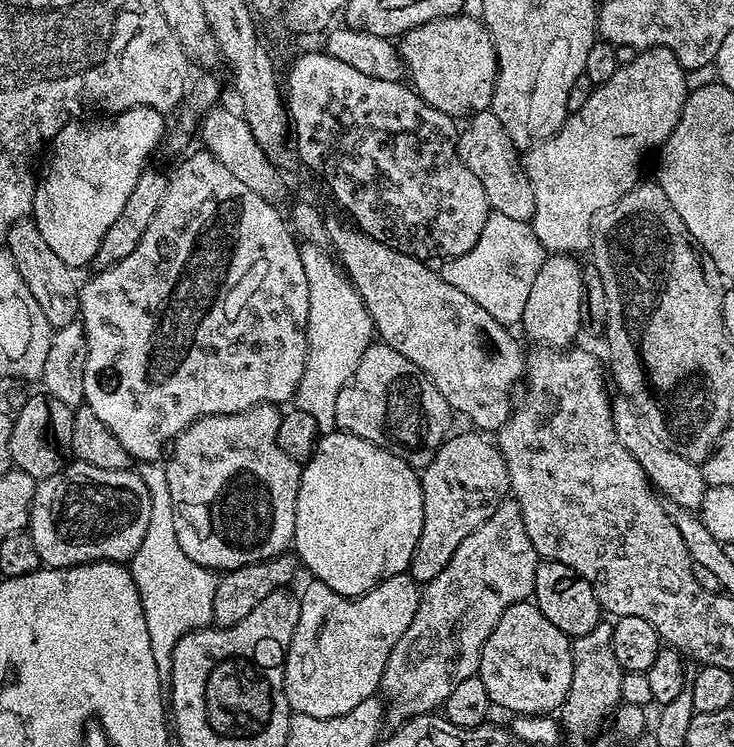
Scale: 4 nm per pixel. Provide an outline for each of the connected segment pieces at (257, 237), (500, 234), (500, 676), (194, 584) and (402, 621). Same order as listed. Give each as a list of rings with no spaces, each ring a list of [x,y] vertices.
[[[197,150],[193,156],[186,157],[177,166],[176,173],[171,173],[166,194],[162,198],[154,218],[150,218],[150,226],[146,226],[146,234],[142,234],[142,242],[138,242],[138,246],[134,246],[132,253],[126,254],[126,258],[122,258],[122,262],[118,262],[112,268],[97,271],[95,273],[97,276],[93,280],[86,281],[85,284],[83,281],[82,287],[79,289],[80,310],[78,320],[79,323],[84,325],[84,337],[86,338],[86,366],[82,374],[84,404],[94,412],[94,418],[98,418],[98,422],[102,422],[102,426],[106,426],[106,430],[110,430],[110,434],[114,434],[114,438],[118,438],[118,442],[122,442],[122,446],[126,446],[126,450],[132,455],[133,461],[156,460],[160,455],[163,457],[169,445],[177,437],[183,435],[190,425],[196,423],[197,420],[201,420],[203,416],[229,416],[230,414],[238,414],[251,408],[257,408],[259,404],[284,406],[287,400],[289,403],[295,397],[298,386],[302,382],[302,370],[306,366],[306,354],[308,353],[306,326],[308,325],[308,315],[310,314],[310,292],[306,290],[306,273],[302,270],[300,244],[287,219],[282,215],[282,212],[275,208],[276,206],[273,201],[263,200],[258,194],[254,194],[254,190],[250,190],[250,186],[238,182],[238,178],[234,178],[234,174],[230,174],[230,170],[226,170],[226,166],[222,166],[222,162],[218,162],[218,158],[214,158],[209,152]]]
[[[489,211],[486,226],[482,226],[482,234],[478,234],[478,242],[474,242],[466,254],[443,261],[438,271],[454,290],[462,290],[466,298],[474,298],[490,318],[505,326],[516,326],[526,310],[530,286],[534,286],[534,278],[538,278],[538,270],[545,259],[544,247],[538,242],[529,221]]]
[[[535,602],[515,604],[506,610],[506,614],[502,614],[502,618],[498,618],[498,626],[494,626],[490,638],[486,638],[478,675],[497,709],[505,708],[508,714],[518,716],[547,716],[563,706],[570,690],[572,640],[562,630],[558,630],[558,626],[554,626],[546,614],[542,614]]]
[[[163,482],[157,484],[157,488],[151,489],[150,526],[146,526],[146,538],[142,538],[142,546],[138,546],[131,558],[130,571],[142,598],[154,666],[158,666],[158,674],[166,678],[172,672],[172,651],[178,641],[187,632],[197,632],[213,623],[214,590],[218,576],[213,569],[198,566],[194,558],[186,558],[186,554],[182,554],[182,546],[178,546],[178,538],[174,534],[170,490]]]
[[[408,572],[386,578],[361,596],[343,596],[315,578],[307,582],[309,584],[298,592],[298,626],[294,626],[294,638],[290,638],[290,646],[284,659],[286,702],[295,714],[310,714],[310,718],[338,718],[342,714],[350,714],[354,706],[380,692],[386,658],[390,658],[394,642],[398,642],[398,638],[406,634],[406,626],[414,622],[422,588]]]

